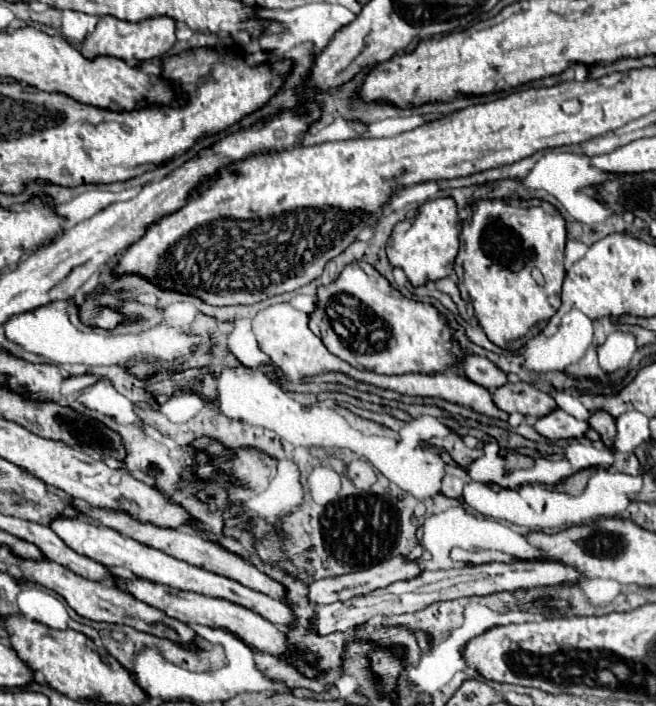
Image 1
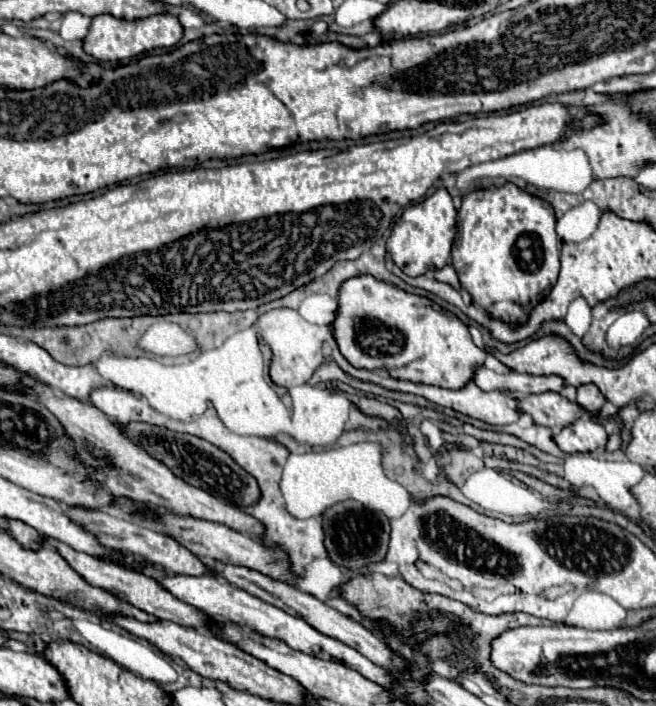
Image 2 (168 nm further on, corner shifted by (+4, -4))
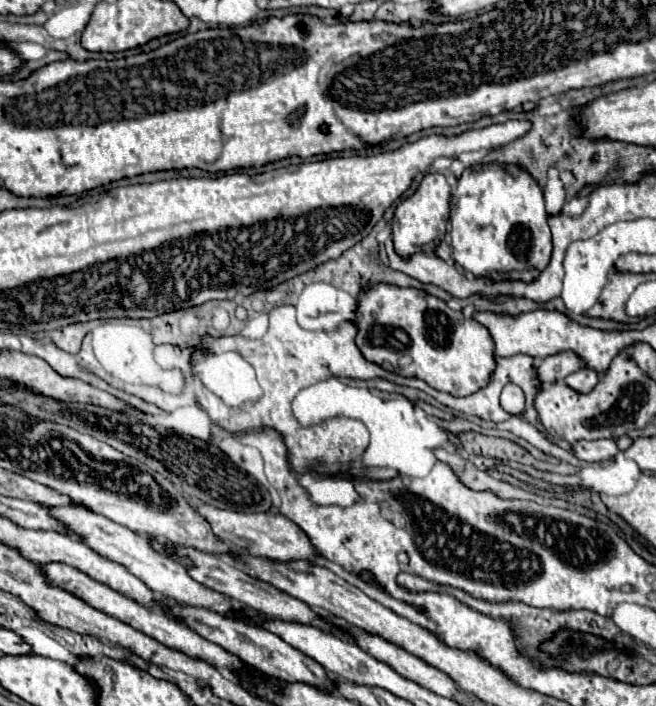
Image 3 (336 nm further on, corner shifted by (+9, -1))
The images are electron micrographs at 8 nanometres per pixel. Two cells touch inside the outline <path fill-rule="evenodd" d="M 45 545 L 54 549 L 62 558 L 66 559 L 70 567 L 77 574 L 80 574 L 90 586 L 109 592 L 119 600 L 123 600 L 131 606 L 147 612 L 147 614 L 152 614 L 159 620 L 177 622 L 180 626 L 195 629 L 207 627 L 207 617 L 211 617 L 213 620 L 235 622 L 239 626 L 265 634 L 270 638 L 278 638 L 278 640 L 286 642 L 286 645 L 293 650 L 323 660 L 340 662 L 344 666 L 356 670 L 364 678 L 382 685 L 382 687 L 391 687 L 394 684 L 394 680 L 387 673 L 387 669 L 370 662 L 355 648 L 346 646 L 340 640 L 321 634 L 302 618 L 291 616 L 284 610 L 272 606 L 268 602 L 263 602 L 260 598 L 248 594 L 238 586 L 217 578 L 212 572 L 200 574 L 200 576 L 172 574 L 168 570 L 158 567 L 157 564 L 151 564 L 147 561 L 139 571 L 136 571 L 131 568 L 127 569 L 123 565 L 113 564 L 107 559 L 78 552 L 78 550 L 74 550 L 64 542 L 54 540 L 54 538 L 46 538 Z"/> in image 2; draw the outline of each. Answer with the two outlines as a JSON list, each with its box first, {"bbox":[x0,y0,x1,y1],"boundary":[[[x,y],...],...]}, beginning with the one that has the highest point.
[{"bbox":[45,538,207,629],"boundary":[[[46,538],[45,545],[54,549],[62,558],[66,559],[70,567],[72,567],[77,574],[80,574],[90,586],[95,586],[105,592],[109,592],[119,600],[123,600],[131,606],[147,612],[147,614],[152,614],[152,616],[155,616],[159,620],[177,622],[180,626],[188,626],[189,628],[195,629],[207,627],[206,613],[198,610],[198,608],[194,608],[194,606],[190,606],[190,604],[178,600],[178,598],[170,594],[169,590],[162,587],[161,583],[156,582],[156,580],[152,578],[148,578],[148,576],[142,574],[142,572],[131,568],[127,569],[123,565],[113,564],[107,559],[100,559],[86,553],[78,552],[78,550],[74,550],[74,548],[64,544],[64,542],[54,540],[54,538]]]},{"bbox":[139,561,394,687],"boundary":[[[147,561],[139,571],[148,576],[148,578],[161,583],[162,587],[169,590],[170,594],[178,598],[178,600],[190,604],[190,606],[194,606],[198,610],[202,610],[202,612],[206,613],[207,617],[211,617],[213,620],[235,622],[239,626],[265,634],[266,636],[270,636],[270,638],[278,638],[278,640],[286,642],[286,645],[293,648],[293,650],[298,650],[299,652],[304,652],[304,654],[310,654],[310,656],[322,658],[323,660],[340,662],[344,666],[356,670],[364,678],[382,685],[382,687],[391,687],[394,684],[394,680],[387,673],[387,669],[370,662],[368,658],[362,656],[355,648],[346,646],[340,640],[321,634],[321,632],[315,630],[313,626],[310,626],[302,618],[291,616],[287,612],[284,612],[284,610],[272,606],[268,602],[263,602],[260,598],[248,594],[248,592],[238,588],[238,586],[217,578],[212,572],[200,574],[200,576],[172,574],[168,570],[158,567],[157,564],[151,564]]]}]

